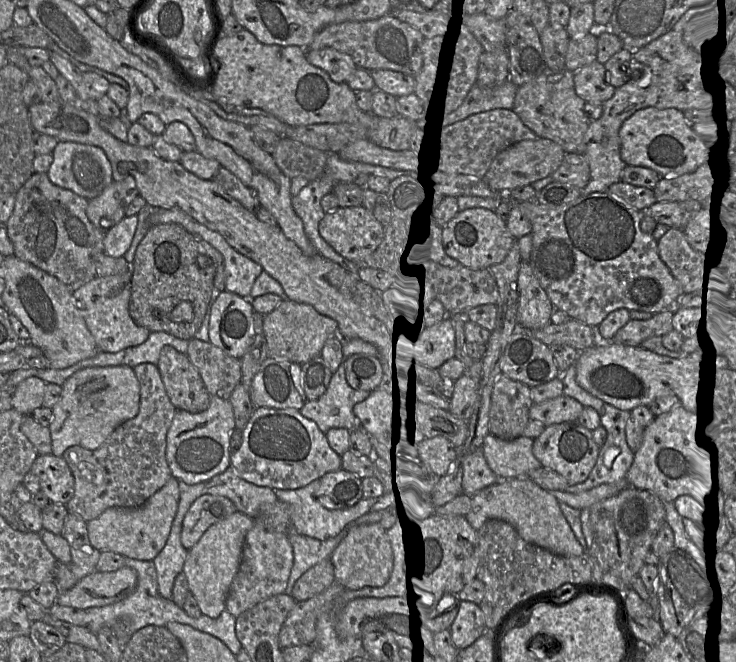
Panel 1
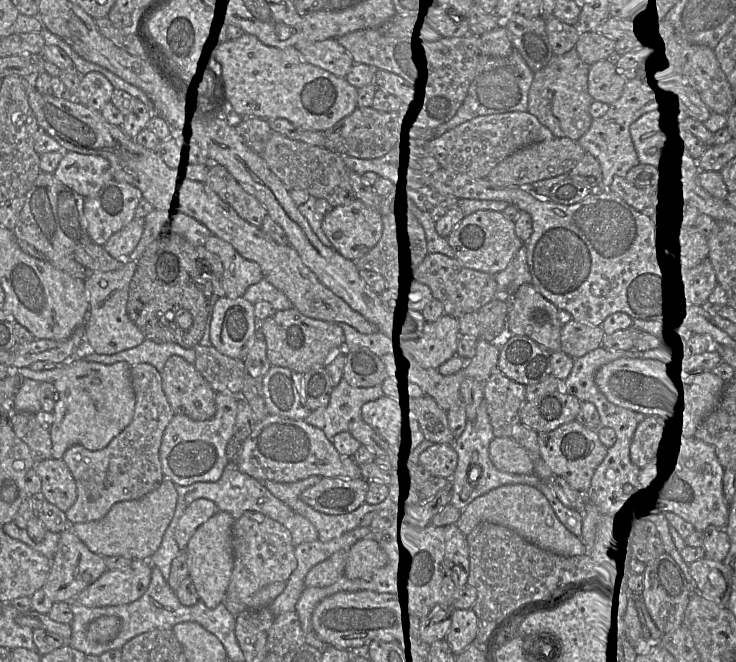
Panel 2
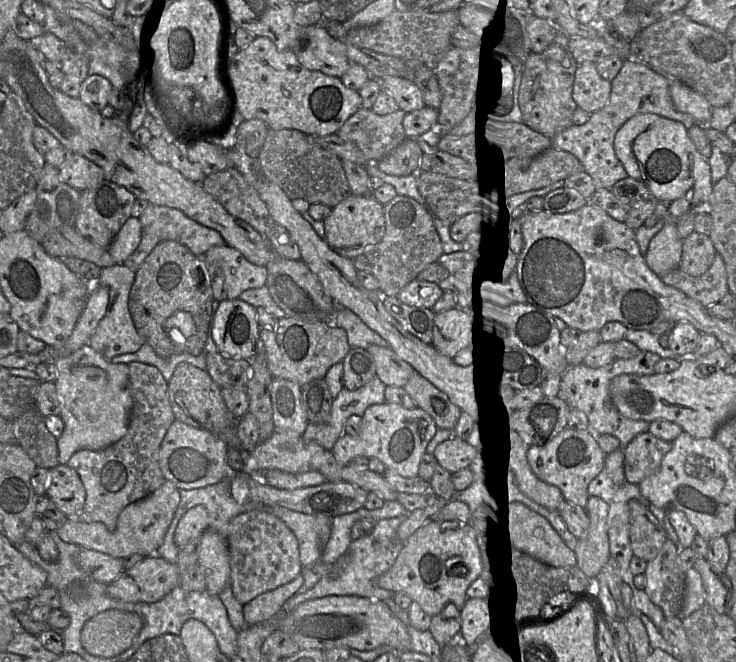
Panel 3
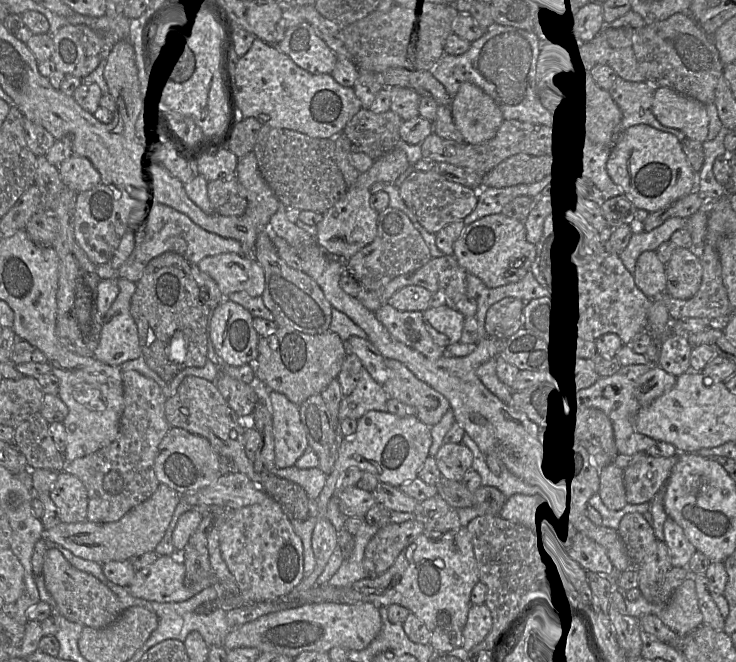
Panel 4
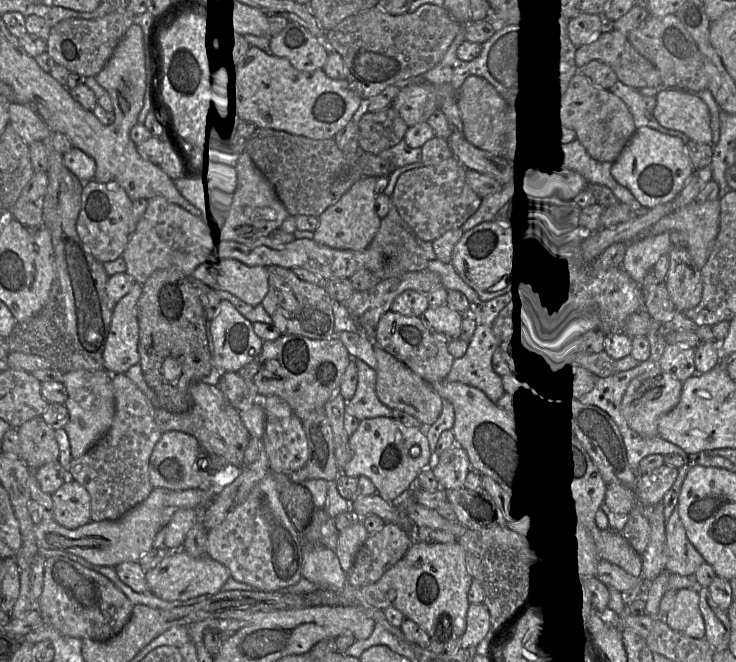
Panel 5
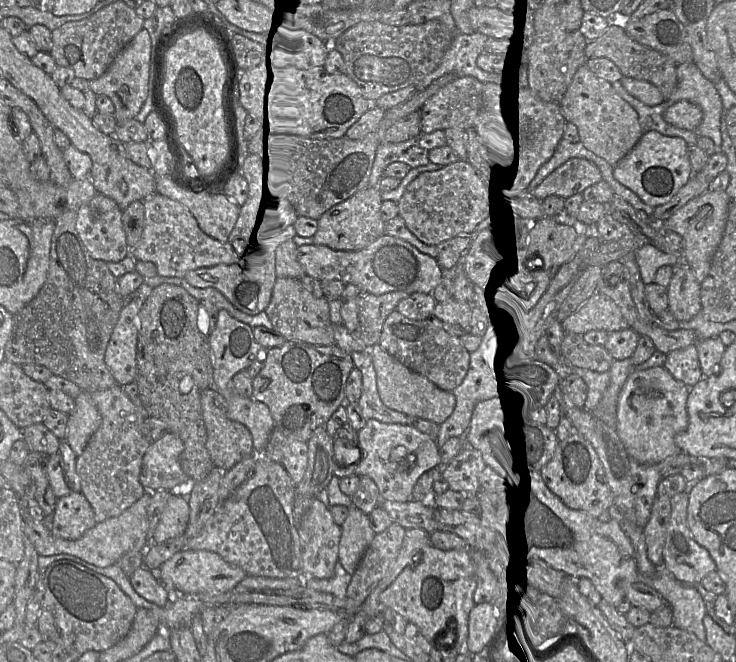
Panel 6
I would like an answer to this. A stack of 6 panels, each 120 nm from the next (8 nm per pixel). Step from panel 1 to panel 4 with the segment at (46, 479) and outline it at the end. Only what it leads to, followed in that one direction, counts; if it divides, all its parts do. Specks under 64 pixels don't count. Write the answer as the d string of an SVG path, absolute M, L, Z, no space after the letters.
M60 471L49 496L58 509L63 523L87 521L88 493L81 480L65 471Z

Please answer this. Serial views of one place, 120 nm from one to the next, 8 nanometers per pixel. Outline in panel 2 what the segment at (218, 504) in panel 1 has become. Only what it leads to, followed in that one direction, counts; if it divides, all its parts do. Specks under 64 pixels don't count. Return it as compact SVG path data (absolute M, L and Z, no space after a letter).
M200 498L193 501L176 527L175 538L179 548L186 550L196 530L218 512L217 505L209 499Z

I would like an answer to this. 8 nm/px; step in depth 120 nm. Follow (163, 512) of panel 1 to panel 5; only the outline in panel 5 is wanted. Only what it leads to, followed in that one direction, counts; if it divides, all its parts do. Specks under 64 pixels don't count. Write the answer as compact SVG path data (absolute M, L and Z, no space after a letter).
M153 488L150 495L117 520L90 521L76 529L68 529L55 520L41 521L35 527L39 548L59 549L78 555L98 566L115 567L138 559L154 546L155 537L162 527L162 511L169 490Z

